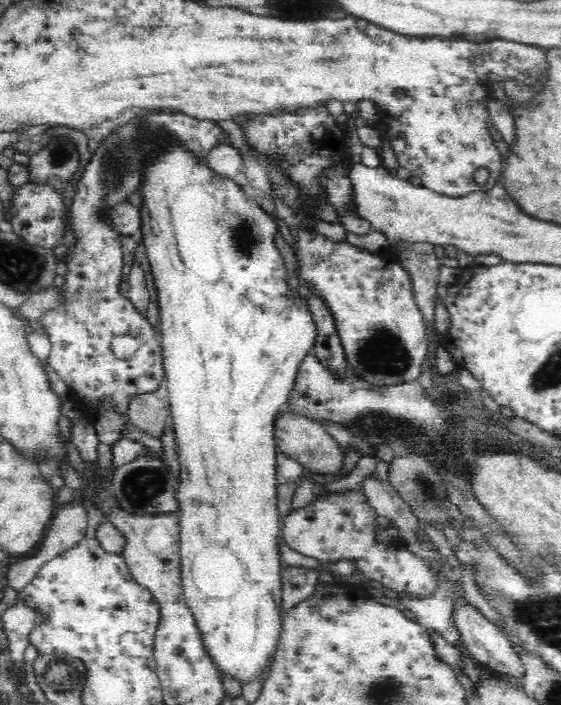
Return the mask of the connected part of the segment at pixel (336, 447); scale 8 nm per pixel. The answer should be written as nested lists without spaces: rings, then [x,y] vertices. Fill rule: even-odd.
[[[287,413],[280,414],[275,428],[275,442],[278,451],[294,459],[294,462],[302,467],[304,474],[336,476],[344,472],[345,449],[324,429],[324,426],[318,426],[308,419],[294,418],[294,415]]]

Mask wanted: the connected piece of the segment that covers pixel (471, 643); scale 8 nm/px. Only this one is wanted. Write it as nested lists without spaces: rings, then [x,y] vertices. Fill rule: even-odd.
[[[464,605],[457,612],[454,612],[454,623],[461,637],[463,651],[474,661],[486,664],[489,670],[493,670],[498,674],[507,674],[514,680],[524,680],[526,674],[524,665],[520,660],[518,652],[516,652],[512,642],[506,633],[500,631],[500,628],[494,626],[493,623],[482,617],[476,609]]]

